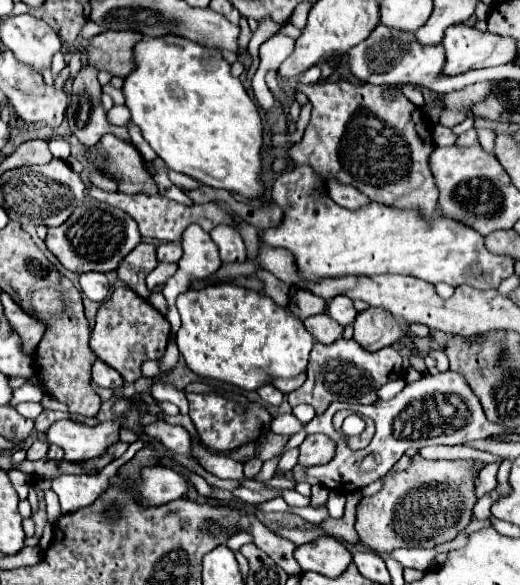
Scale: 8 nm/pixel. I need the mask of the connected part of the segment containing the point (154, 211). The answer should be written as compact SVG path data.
M91 187L89 189L89 195L97 201L103 201L103 203L109 203L113 207L119 207L123 209L125 213L129 213L137 223L139 223L139 231L143 237L153 237L153 239L161 239L161 241L173 241L173 243L179 243L181 241L181 233L185 231L185 227L189 223L201 223L203 229L209 233L213 227L217 227L219 223L229 223L229 225L235 225L229 217L229 213L225 213L221 207L217 207L215 203L205 203L205 205L193 205L193 207L185 207L177 201L171 201L163 195L157 195L157 197L147 197L147 195L125 195L125 193L107 193L107 191L101 191L97 187Z

